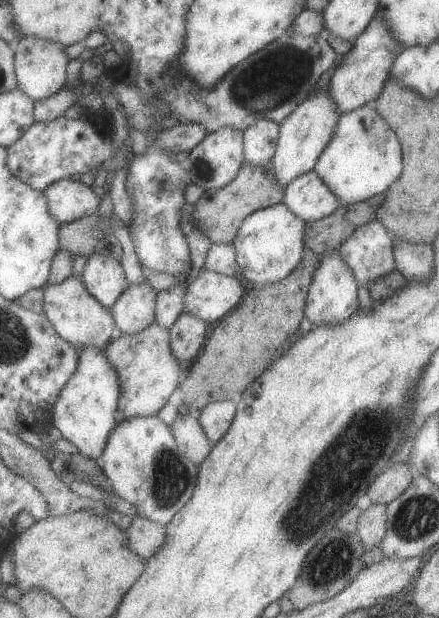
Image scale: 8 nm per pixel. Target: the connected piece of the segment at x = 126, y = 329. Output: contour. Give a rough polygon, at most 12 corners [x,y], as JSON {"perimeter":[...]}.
{"perimeter":[[147,280],[113,309],[120,334],[155,324],[159,292]]}

